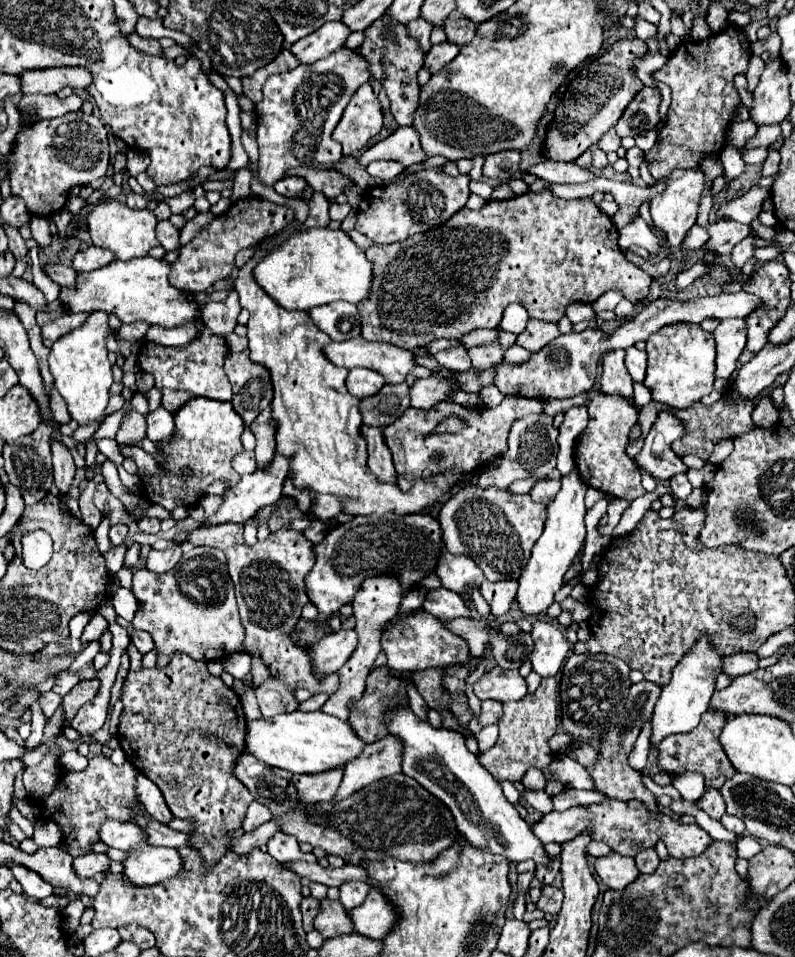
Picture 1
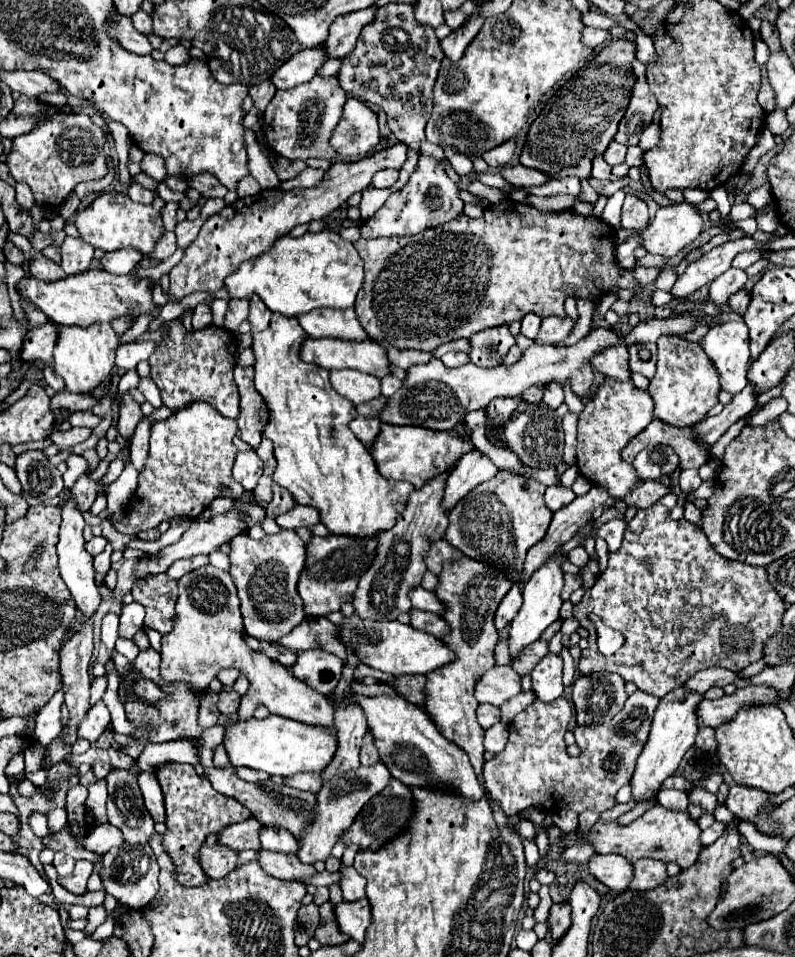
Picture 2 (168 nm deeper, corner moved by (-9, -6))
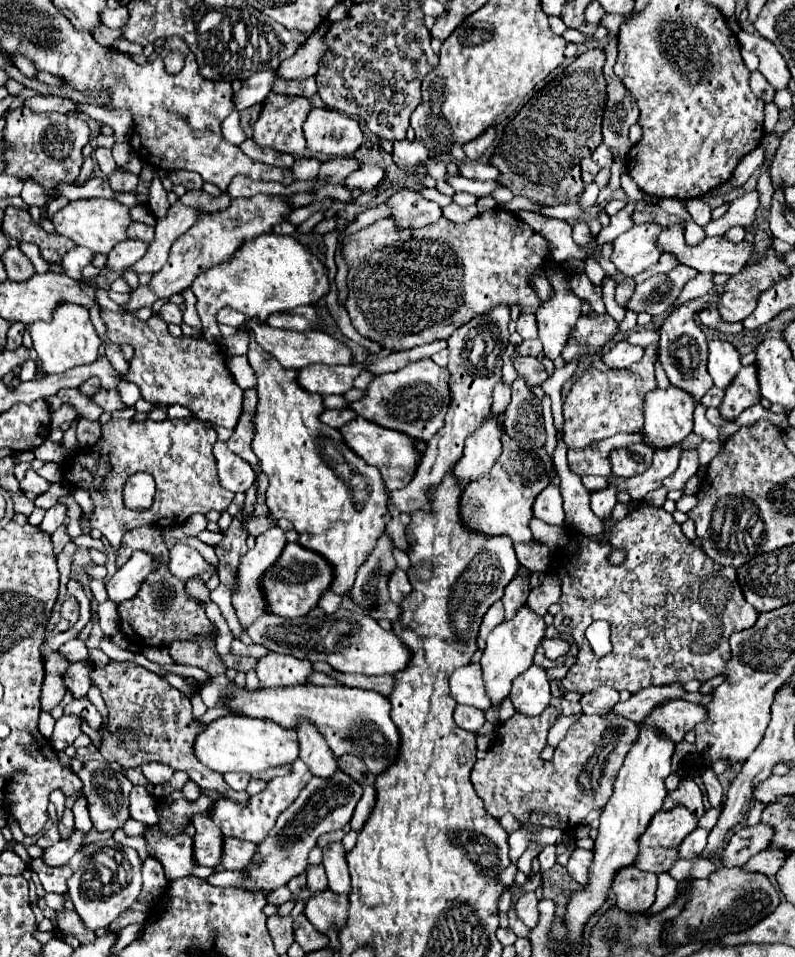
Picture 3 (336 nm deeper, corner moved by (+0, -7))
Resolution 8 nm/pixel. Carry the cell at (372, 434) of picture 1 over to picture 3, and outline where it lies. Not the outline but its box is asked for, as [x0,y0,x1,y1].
[321,409,357,427]

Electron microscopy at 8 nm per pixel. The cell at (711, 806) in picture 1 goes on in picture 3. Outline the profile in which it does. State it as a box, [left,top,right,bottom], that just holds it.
[663,779,705,817]

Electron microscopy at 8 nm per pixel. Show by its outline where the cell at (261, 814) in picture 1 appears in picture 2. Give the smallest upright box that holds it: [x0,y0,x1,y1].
[218,818,262,852]

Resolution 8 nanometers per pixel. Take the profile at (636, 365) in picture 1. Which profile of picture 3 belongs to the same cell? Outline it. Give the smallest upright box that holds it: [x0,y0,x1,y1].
[601,341,645,369]

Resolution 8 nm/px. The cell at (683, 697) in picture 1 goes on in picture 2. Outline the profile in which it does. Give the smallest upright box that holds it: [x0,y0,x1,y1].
[630,686,702,802]

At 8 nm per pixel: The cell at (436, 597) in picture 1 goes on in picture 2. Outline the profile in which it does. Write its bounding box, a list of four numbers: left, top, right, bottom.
[410,586,444,614]

